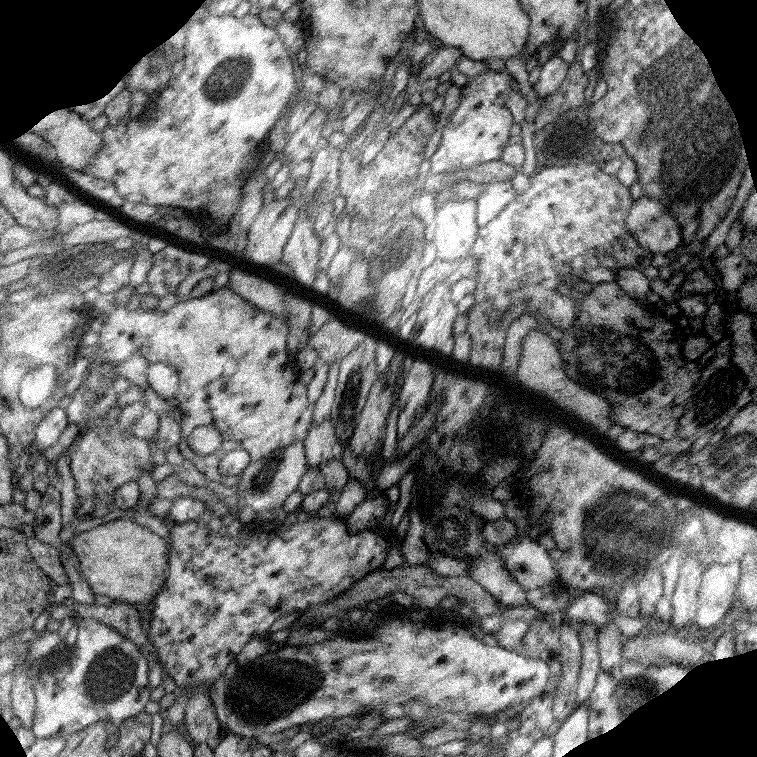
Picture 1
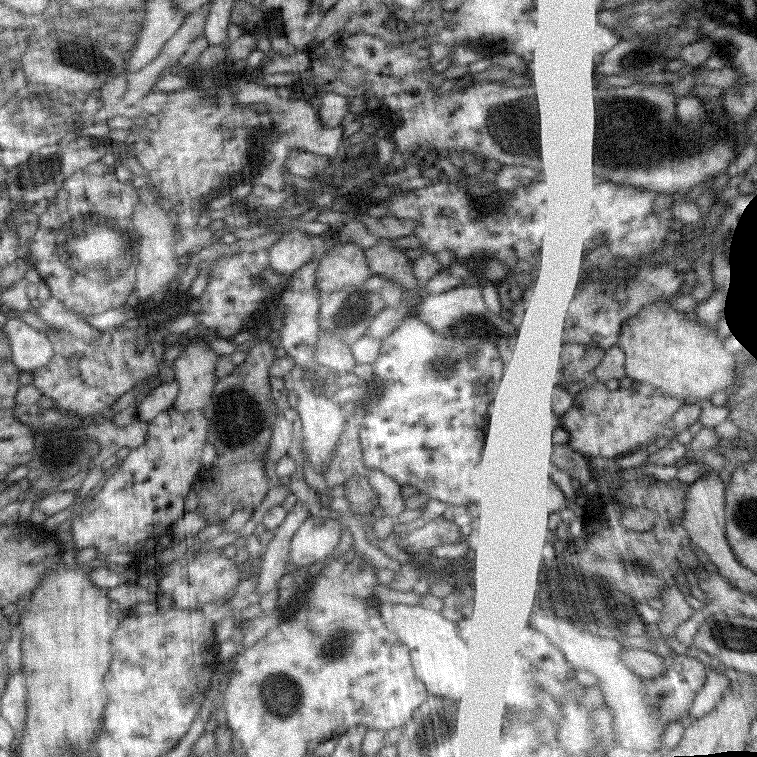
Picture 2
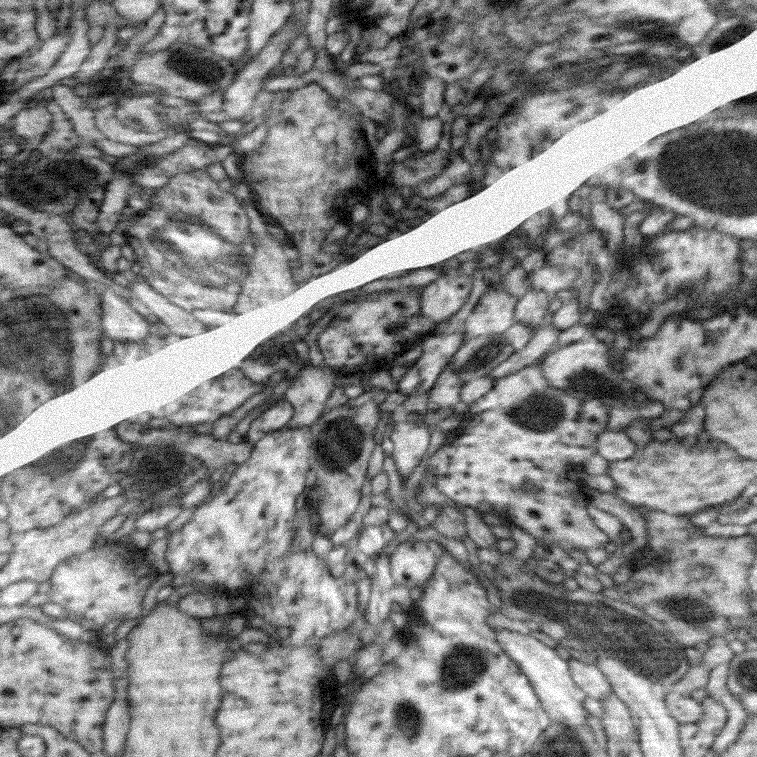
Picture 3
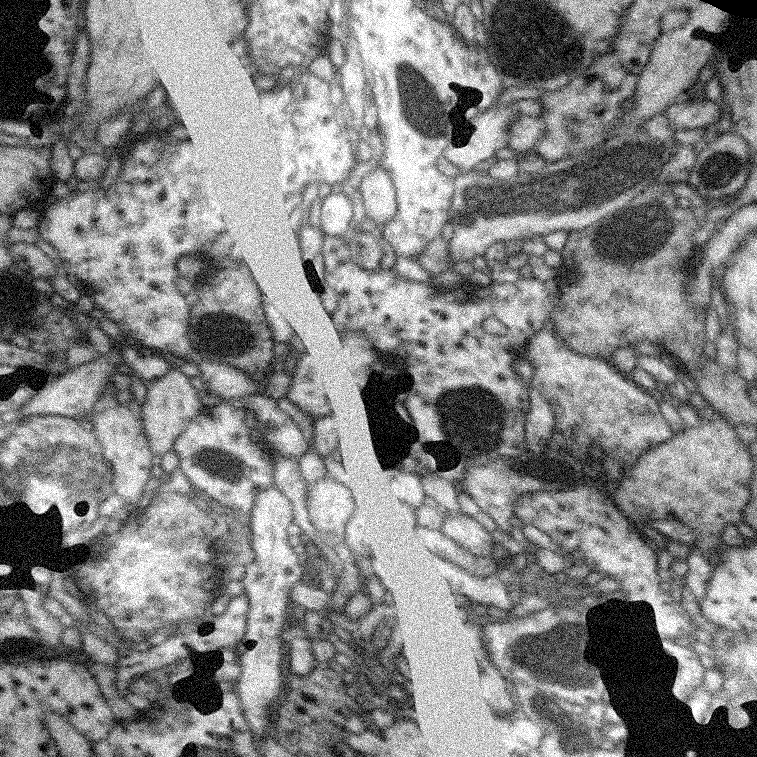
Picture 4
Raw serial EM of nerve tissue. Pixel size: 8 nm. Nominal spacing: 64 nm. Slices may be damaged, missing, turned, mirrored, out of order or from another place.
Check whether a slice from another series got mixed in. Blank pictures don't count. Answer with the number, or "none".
none

